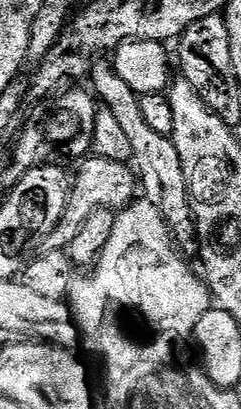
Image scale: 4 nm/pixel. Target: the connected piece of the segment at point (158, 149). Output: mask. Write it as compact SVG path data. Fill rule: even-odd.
M98 60L91 69L91 82L93 81L94 89L92 92L103 108L111 111L111 115L115 115L116 121L123 127L123 132L131 143L131 155L133 156L131 165L139 178L140 192L145 192L142 193L144 200L149 201L151 207L155 207L155 211L159 211L159 215L163 215L180 252L185 255L196 254L199 249L197 223L193 219L187 179L183 179L183 163L179 163L179 151L175 151L172 137L164 137L159 135L159 131L147 127L139 108L141 102L139 94L131 91L131 87L127 87L127 83L123 83L123 79L119 79L119 75L113 70L112 64L108 60L100 61Z

